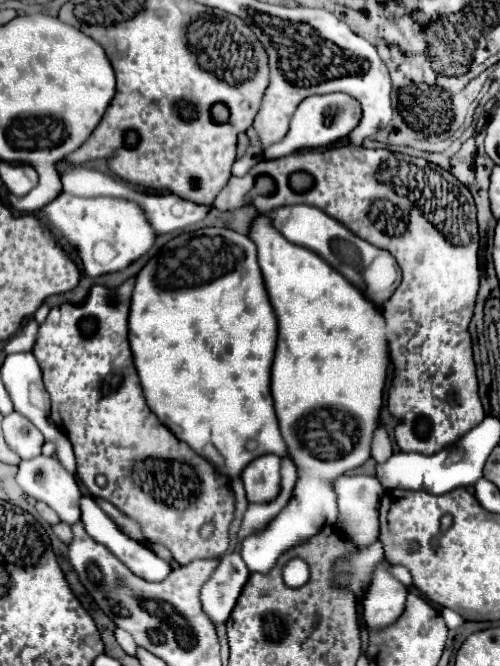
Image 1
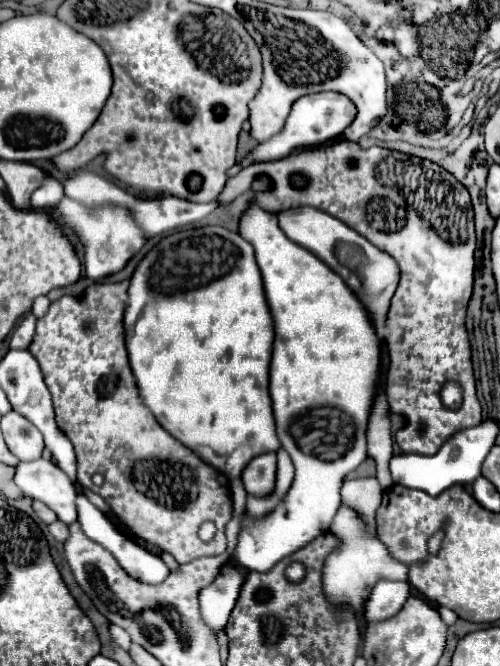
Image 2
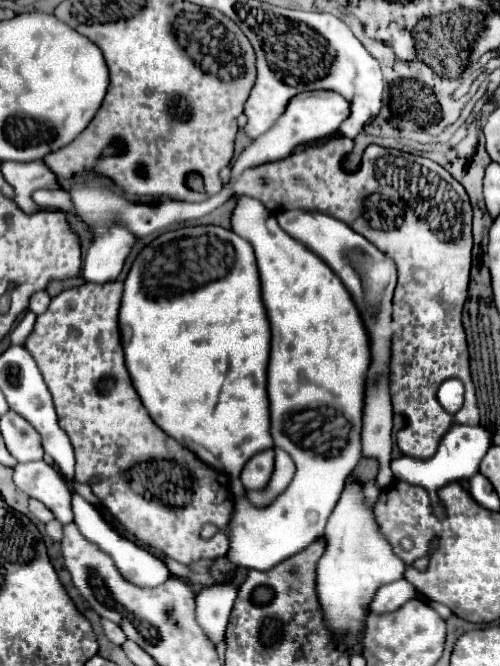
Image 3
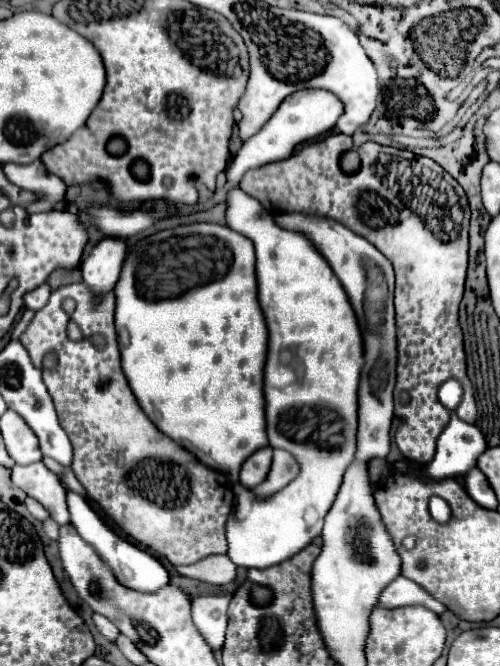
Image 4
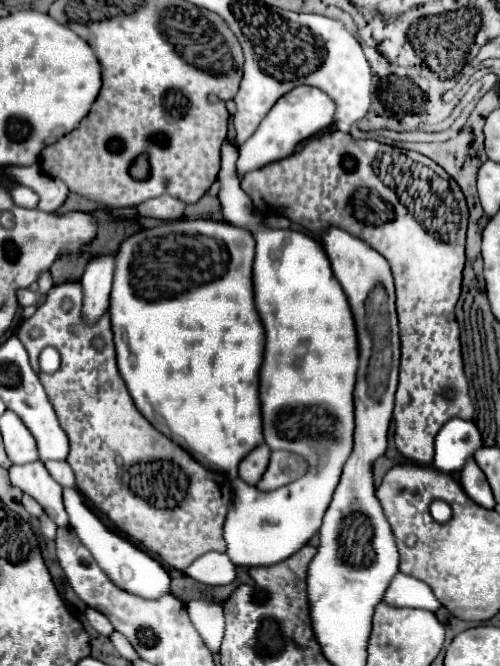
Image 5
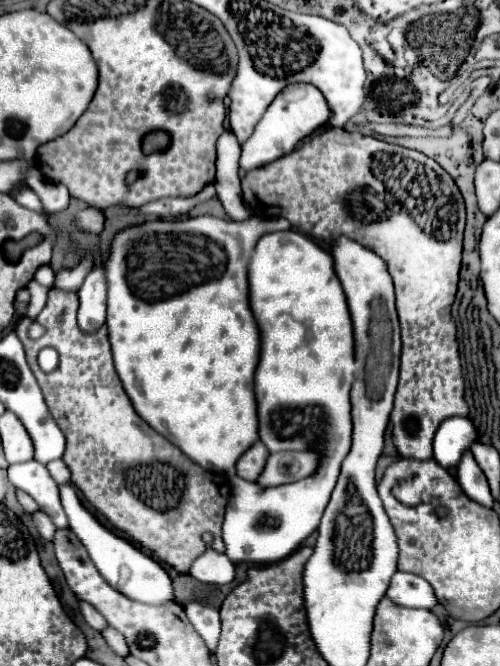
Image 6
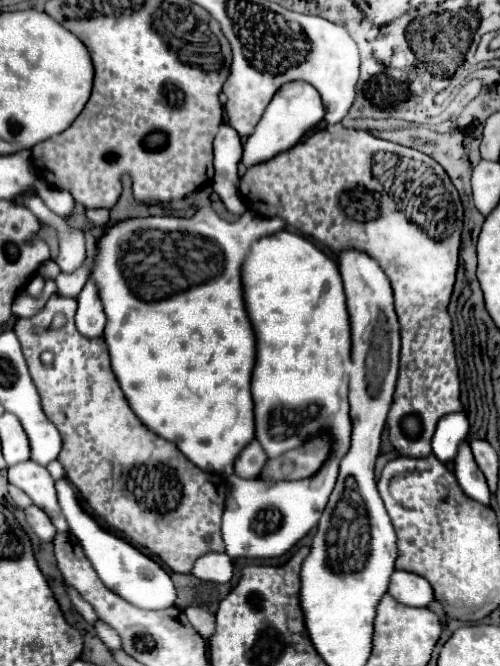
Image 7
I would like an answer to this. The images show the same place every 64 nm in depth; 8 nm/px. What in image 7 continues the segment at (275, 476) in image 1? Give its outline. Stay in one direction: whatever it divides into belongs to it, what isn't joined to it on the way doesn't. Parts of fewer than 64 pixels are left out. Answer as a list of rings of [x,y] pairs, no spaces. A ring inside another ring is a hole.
[[[252,440],[236,458],[234,462],[234,472],[240,476],[240,478],[256,478],[260,476],[264,464],[266,464],[266,456],[264,456],[264,450],[260,448],[260,444],[256,440]]]

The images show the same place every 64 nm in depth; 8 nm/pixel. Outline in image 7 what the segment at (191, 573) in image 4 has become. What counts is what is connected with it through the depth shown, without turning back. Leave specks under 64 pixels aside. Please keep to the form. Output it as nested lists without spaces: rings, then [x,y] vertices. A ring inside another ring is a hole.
[[[210,552],[196,560],[192,574],[206,582],[228,582],[232,578],[232,560],[228,554]]]

